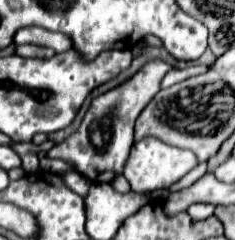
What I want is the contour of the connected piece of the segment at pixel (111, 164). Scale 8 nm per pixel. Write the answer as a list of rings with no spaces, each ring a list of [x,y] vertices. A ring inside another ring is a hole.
[[[155,60],[147,62],[131,80],[123,82],[121,86],[97,96],[87,110],[79,130],[71,134],[65,142],[55,144],[47,156],[59,158],[69,162],[79,174],[89,178],[91,182],[113,182],[115,176],[123,174],[123,168],[129,160],[129,152],[133,148],[133,124],[141,110],[153,100],[159,92],[161,78],[171,70],[169,64]]]

